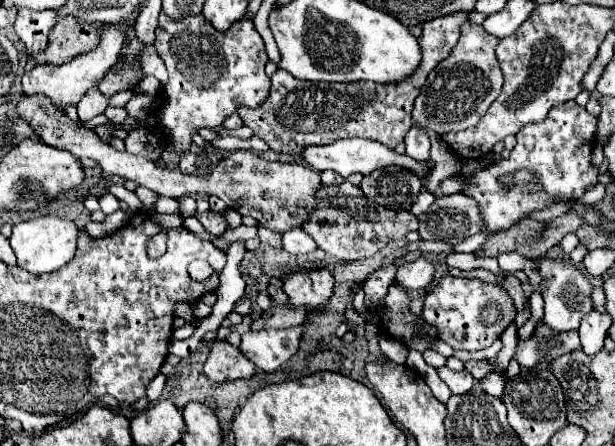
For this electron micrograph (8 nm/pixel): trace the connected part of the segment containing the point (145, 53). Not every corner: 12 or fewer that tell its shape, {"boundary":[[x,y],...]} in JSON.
{"boundary":[[145,45],[139,53],[145,75],[153,75],[161,83],[167,71],[153,45]]}

